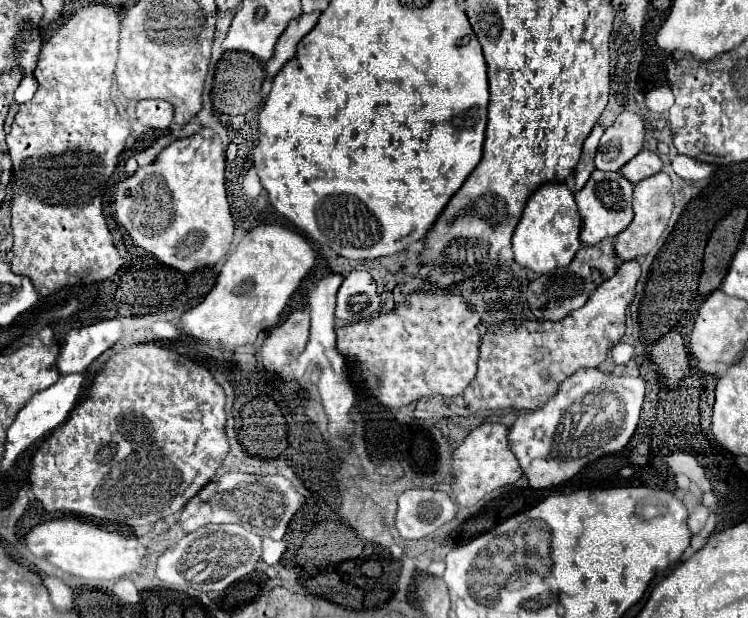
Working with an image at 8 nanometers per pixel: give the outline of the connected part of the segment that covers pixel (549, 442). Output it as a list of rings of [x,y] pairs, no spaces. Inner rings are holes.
[[[579,368],[559,386],[559,392],[537,410],[521,412],[509,428],[509,448],[523,476],[535,490],[559,486],[589,462],[623,450],[641,416],[645,400],[643,378],[613,376],[597,368]],[[583,418],[583,420],[581,420]]]

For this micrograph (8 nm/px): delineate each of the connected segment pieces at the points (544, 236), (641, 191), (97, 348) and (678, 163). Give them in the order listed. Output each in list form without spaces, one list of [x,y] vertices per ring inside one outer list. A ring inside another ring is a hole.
[[[559,182],[539,186],[535,194],[529,196],[523,216],[513,232],[515,262],[537,274],[547,274],[551,270],[565,268],[581,246],[579,226],[581,216],[577,212],[577,204],[573,200],[573,192],[569,190],[569,186]]]
[[[657,172],[641,182],[635,184],[633,188],[633,210],[635,210],[635,218],[633,222],[629,224],[627,230],[623,230],[621,234],[615,236],[615,254],[627,262],[627,260],[635,260],[635,258],[641,258],[645,256],[655,244],[657,240],[661,238],[663,230],[665,230],[665,224],[671,216],[671,210],[673,210],[673,194],[671,194],[671,178],[665,174],[665,172]]]
[[[103,320],[85,328],[71,330],[61,348],[57,368],[61,374],[83,372],[97,356],[113,348],[123,336],[119,320]]]
[[[679,154],[679,156],[675,156],[675,158],[673,158],[673,170],[675,170],[675,174],[677,174],[679,178],[695,182],[695,180],[703,180],[703,178],[713,176],[715,166],[705,164],[705,162],[699,162],[699,160],[689,158],[689,156],[681,156],[681,154]]]

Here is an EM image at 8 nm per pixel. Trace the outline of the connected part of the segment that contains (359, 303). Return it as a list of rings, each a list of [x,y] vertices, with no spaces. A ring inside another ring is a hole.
[[[349,272],[337,292],[335,316],[343,322],[359,322],[371,318],[371,314],[375,314],[377,308],[379,296],[369,272]]]

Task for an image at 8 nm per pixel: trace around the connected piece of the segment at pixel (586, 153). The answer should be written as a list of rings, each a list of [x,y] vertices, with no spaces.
[[[595,126],[593,132],[589,134],[589,138],[585,140],[585,146],[583,146],[583,154],[581,154],[581,160],[579,164],[575,166],[575,172],[573,172],[573,180],[575,180],[575,192],[581,190],[591,172],[595,170],[595,152],[597,152],[597,146],[599,146],[599,138],[603,134],[603,128],[601,126]]]

